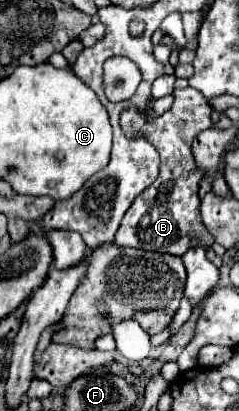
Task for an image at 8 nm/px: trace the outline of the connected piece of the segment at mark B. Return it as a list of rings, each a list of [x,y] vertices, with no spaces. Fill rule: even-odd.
[[[188,86],[184,90],[174,90],[174,104],[168,112],[164,112],[152,122],[144,120],[144,134],[156,146],[160,160],[162,160],[160,174],[152,182],[152,186],[148,186],[134,200],[130,210],[124,214],[120,228],[116,232],[116,238],[114,238],[116,246],[120,248],[130,246],[130,248],[140,248],[140,250],[154,250],[154,252],[182,256],[188,248],[196,244],[202,244],[206,248],[214,242],[200,220],[198,186],[202,180],[202,172],[194,164],[194,158],[192,158],[192,140],[196,138],[198,132],[212,126],[208,110],[212,108],[206,102],[206,98],[198,90]],[[158,198],[166,198],[168,202],[164,204]]]

